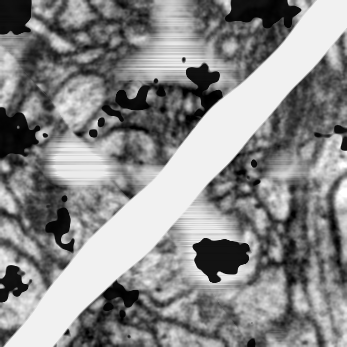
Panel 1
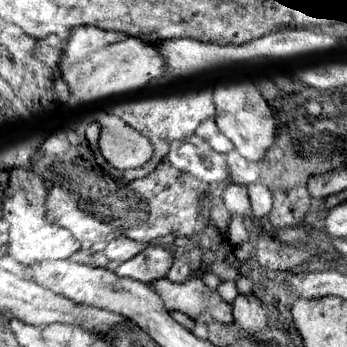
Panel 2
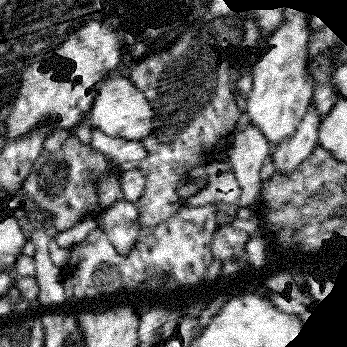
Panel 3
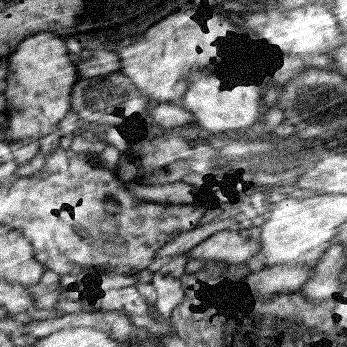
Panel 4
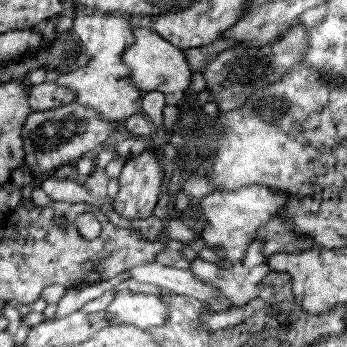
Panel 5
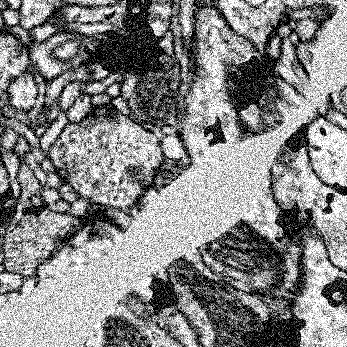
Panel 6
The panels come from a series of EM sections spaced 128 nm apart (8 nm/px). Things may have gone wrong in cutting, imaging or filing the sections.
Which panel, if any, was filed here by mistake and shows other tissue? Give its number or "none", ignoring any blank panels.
6

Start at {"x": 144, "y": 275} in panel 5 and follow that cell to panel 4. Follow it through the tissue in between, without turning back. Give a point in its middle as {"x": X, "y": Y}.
{"x": 217, "y": 246}

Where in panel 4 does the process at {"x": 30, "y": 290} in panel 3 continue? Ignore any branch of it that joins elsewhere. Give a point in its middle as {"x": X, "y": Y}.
{"x": 24, "y": 154}

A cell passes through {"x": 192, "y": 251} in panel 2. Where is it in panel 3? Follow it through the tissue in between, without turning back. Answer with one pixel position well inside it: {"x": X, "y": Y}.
{"x": 228, "y": 242}

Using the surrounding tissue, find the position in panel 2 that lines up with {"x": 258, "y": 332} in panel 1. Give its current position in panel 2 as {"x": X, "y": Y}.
{"x": 27, "y": 234}

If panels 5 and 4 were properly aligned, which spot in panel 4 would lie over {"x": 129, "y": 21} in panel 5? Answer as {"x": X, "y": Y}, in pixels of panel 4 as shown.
{"x": 184, "y": 18}

